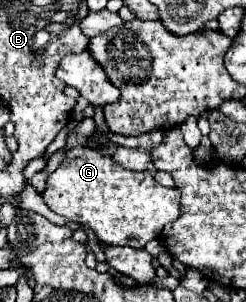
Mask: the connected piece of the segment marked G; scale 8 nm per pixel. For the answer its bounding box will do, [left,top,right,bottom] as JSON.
[42,146,180,248]

